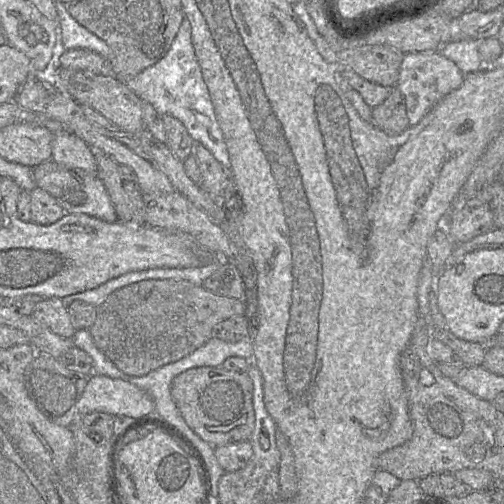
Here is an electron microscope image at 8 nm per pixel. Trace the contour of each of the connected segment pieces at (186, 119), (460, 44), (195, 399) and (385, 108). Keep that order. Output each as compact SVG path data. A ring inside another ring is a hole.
M186 17L166 55L125 84L142 101L150 103L160 116L168 114L181 121L194 143L200 143L207 148L215 159L230 172L230 156L195 55L191 40L191 24Z
M477 40L449 41L440 48L439 52L454 62L464 75L483 68Z
M199 367L176 376L170 394L188 427L213 447L249 441L255 426L253 383L247 373Z
M393 87L388 98L372 108L372 122L388 135L400 134L410 127L405 100L398 88Z

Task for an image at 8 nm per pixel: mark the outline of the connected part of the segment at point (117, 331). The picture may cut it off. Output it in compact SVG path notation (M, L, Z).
M144 280L125 286L110 294L96 309L96 318L89 328L93 341L97 348L125 375L141 377L162 366L176 362L194 352L213 338L214 328L224 320L233 316L244 316L246 304L244 300L237 300L225 296L213 294L203 286L194 285L185 280Z

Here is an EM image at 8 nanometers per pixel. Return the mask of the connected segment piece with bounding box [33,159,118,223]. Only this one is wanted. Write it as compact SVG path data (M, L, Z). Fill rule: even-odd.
M53 159L35 166L33 173L37 186L50 193L66 214L87 214L109 223L118 220L108 191L97 173L90 173L82 169L67 169Z

